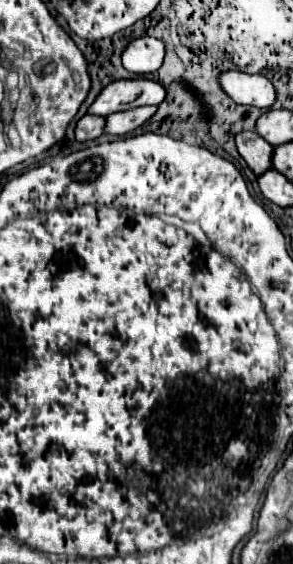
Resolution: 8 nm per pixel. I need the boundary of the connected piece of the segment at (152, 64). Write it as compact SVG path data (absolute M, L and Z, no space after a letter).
M141 37L127 45L123 51L123 67L135 75L149 75L155 73L165 55L165 45L153 37Z

